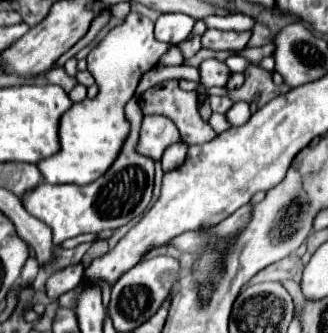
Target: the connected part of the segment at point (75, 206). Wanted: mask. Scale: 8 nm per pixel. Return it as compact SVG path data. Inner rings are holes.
M132 97L126 105L126 117L132 125L130 135L120 151L120 157L114 161L114 165L94 183L90 185L50 185L42 183L38 189L26 193L22 197L22 203L28 213L44 221L52 233L54 243L60 245L62 241L82 235L82 233L100 233L106 229L118 229L132 221L134 217L142 215L152 199L152 185L154 185L154 161L150 157L144 157L136 153L136 145L140 141L140 125L142 125L142 113L138 105L138 97Z

